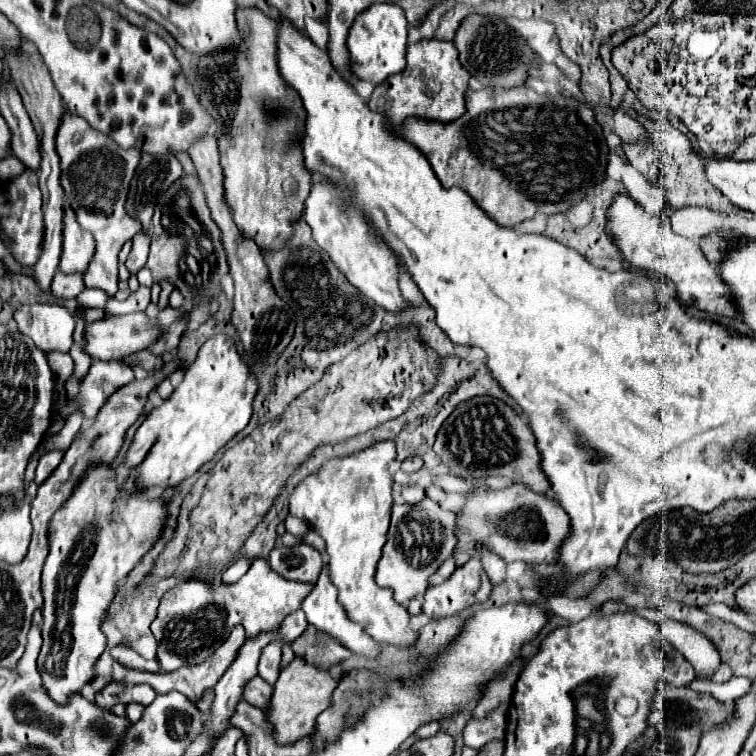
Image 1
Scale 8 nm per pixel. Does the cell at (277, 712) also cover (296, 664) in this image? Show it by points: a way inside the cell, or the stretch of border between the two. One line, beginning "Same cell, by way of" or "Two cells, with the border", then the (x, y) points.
Same cell, by way of (293, 683)

